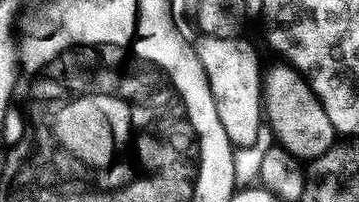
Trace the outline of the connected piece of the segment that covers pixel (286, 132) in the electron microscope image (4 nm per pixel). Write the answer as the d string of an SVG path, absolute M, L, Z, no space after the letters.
M277 63L264 77L264 117L273 130L277 144L299 159L313 159L324 155L336 144L336 134L320 99L310 90L310 85L294 69L285 63Z

